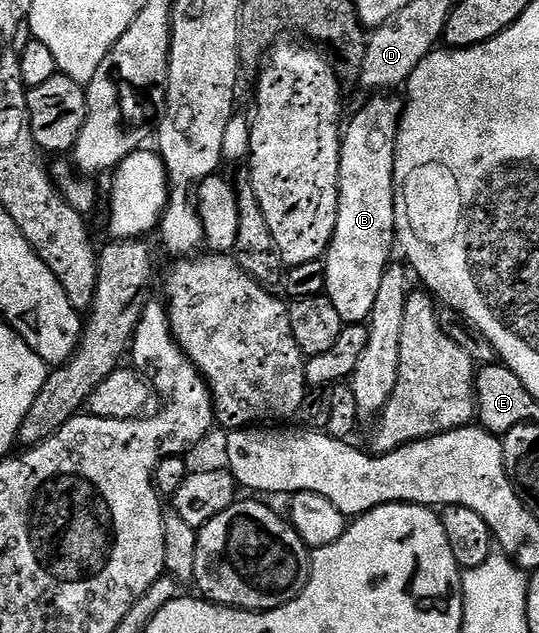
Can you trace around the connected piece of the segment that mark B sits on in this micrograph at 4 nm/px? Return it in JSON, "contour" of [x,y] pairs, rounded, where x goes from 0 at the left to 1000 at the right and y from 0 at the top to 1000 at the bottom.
{"contour":[[[701,147],[666,172],[657,182],[657,190],[644,193],[638,201],[635,215],[635,240],[631,242],[631,273],[627,275],[627,348],[623,349],[623,362],[620,373],[612,382],[612,393],[601,404],[605,417],[605,466],[616,474],[623,491],[631,494],[631,501],[640,512],[672,510],[685,506],[690,488],[696,485],[699,458],[705,457],[705,438],[712,438],[718,422],[727,414],[724,395],[735,390],[735,367],[731,362],[731,250],[735,248],[735,235],[738,234],[738,196],[746,191],[746,179],[750,163],[744,155],[729,156],[729,148]]]}

